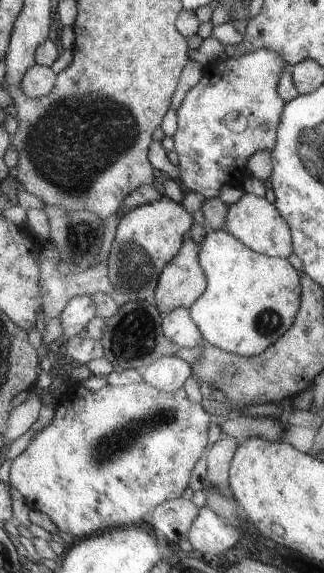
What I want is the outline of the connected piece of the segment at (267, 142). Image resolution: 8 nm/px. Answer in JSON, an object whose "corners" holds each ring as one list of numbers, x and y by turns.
{"corners":[[258,49,244,57,226,57,220,63,204,63,200,81,186,93,186,99,178,107,178,129,174,133,176,153,180,157,180,187,188,187,206,199,216,199,222,185,240,187,246,173,246,161,260,151,272,151,278,139,278,125,282,117,284,101,276,93,276,83,286,67,276,51]]}

